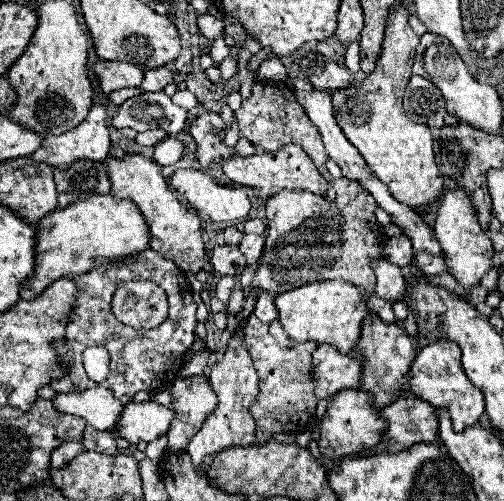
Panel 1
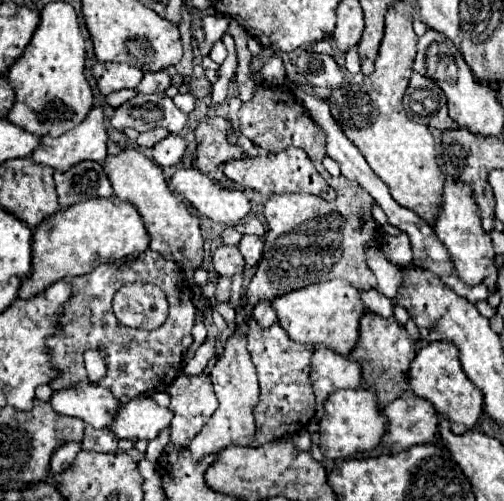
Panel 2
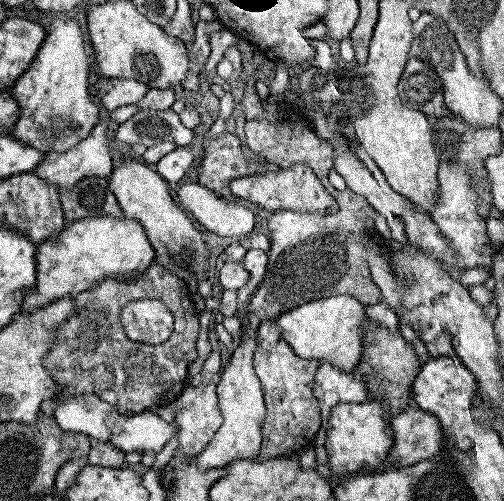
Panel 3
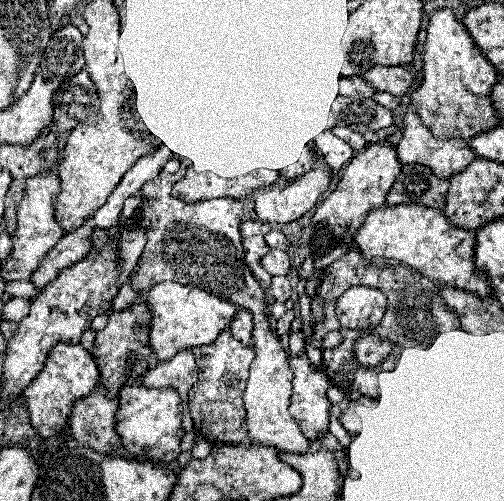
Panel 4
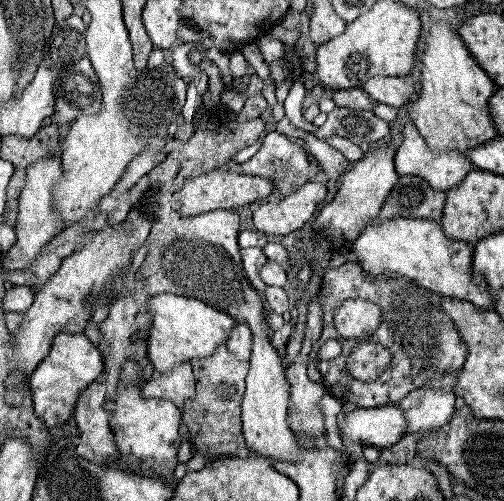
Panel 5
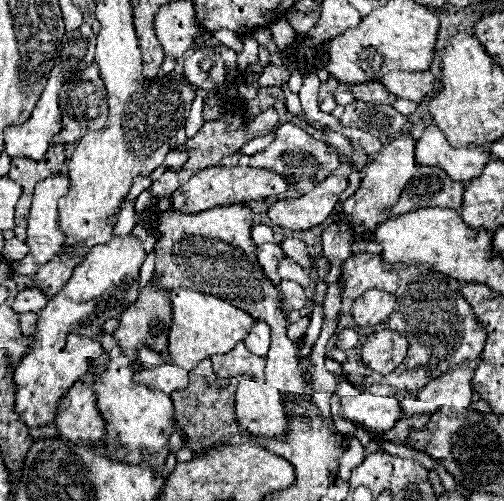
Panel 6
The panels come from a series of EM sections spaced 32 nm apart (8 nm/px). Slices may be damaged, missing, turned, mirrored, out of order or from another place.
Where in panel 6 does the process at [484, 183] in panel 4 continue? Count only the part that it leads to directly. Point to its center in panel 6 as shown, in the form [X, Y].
[503, 193]

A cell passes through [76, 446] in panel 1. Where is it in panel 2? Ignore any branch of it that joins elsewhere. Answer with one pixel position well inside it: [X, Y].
[61, 463]

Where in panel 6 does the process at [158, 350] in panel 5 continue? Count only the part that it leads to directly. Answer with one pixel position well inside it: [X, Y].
[203, 326]

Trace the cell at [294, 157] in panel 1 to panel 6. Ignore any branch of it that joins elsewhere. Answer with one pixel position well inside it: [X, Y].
[212, 187]

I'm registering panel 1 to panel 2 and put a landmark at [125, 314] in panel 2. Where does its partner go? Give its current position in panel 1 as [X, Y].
[125, 314]

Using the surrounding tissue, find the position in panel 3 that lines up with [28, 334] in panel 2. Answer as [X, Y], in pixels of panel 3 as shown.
[34, 348]

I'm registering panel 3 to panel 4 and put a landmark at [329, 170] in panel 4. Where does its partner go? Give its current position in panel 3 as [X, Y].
[180, 184]

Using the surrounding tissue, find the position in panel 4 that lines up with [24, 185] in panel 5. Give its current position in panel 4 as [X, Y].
[21, 196]

